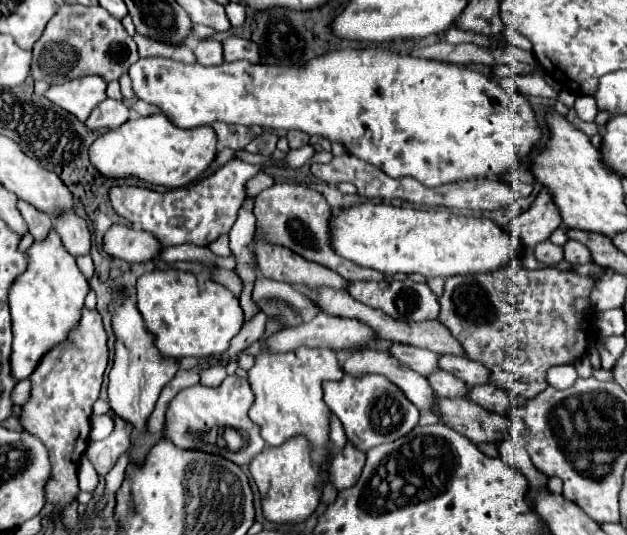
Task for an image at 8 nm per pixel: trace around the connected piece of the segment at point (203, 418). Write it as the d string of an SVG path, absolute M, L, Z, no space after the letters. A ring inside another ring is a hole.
M228 376L216 388L208 388L208 386L202 386L202 384L184 388L168 404L162 436L168 438L176 448L218 454L218 456L224 456L224 458L232 460L238 466L244 466L266 446L266 442L260 436L260 430L248 418L248 410L250 410L252 402L254 402L254 392L252 392L248 380L244 380L240 376ZM220 428L234 428L236 432L240 432L246 438L246 444L238 452L220 450L216 446L216 440L214 440L214 434Z

